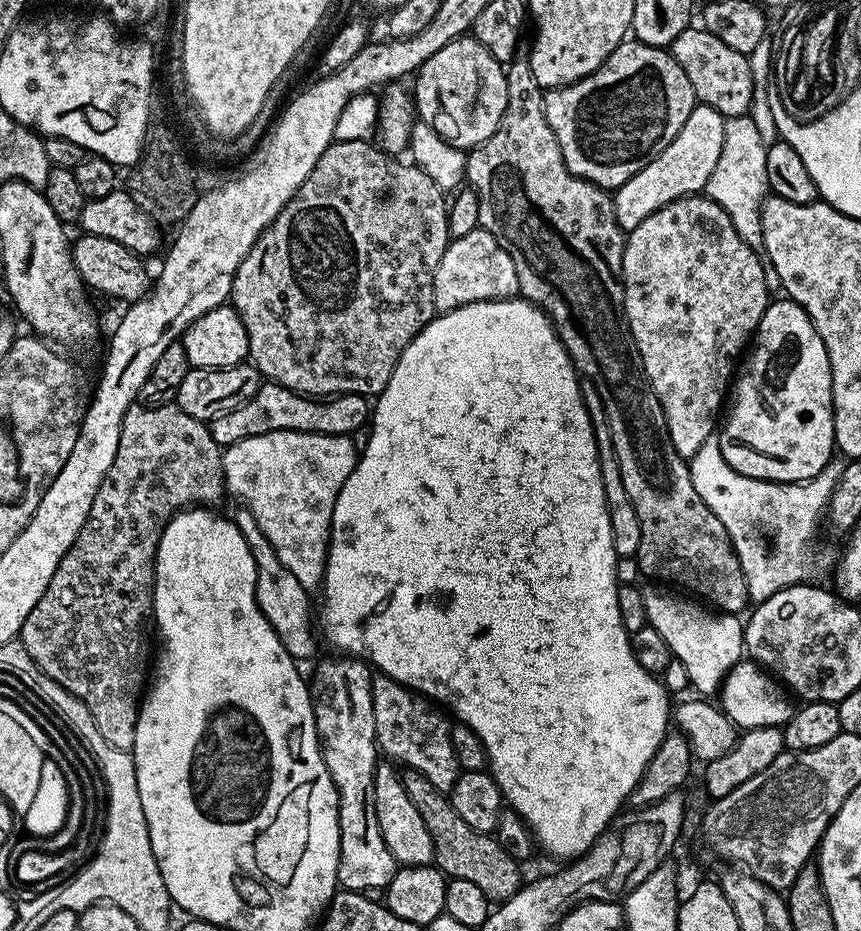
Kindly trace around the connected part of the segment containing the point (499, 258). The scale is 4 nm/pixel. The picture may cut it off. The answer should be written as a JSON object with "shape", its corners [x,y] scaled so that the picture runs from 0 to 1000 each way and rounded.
{"shape":[[[556,243],[546,251],[531,253],[521,261],[504,294],[508,336],[521,335],[532,329],[556,322],[588,322],[598,319],[603,313],[602,290],[597,290],[592,273],[578,264],[574,251]]]}

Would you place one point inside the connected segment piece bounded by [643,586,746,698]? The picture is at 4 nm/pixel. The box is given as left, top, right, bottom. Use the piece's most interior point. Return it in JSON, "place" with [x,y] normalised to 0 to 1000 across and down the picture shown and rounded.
{"place":[821,691]}

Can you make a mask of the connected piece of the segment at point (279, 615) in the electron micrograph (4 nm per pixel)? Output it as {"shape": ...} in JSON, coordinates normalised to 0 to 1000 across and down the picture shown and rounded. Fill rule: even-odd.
{"shape":[[[279,549],[276,552],[273,551],[272,557],[295,595],[300,651],[304,655],[304,660],[309,660],[309,668],[314,668],[314,672],[318,672],[318,681],[323,681],[328,694],[332,694],[339,708],[345,711],[358,709],[367,700],[367,683],[362,680],[365,653],[358,650],[360,638],[351,629],[351,625],[346,625],[346,621],[341,621],[341,617],[337,617],[337,612],[332,612],[332,608],[328,608],[328,599],[323,599],[323,595],[318,595],[318,586],[314,586],[309,574],[304,574],[304,569],[292,550]]]}

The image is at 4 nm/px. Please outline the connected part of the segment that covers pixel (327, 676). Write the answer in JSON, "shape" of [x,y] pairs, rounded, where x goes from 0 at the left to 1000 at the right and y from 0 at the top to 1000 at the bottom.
{"shape":[[[404,702],[387,706],[364,720],[360,742],[372,809],[395,858],[395,925],[390,948],[407,958],[437,960],[440,954],[449,955],[462,929],[444,900],[444,892],[439,892],[439,874],[434,870],[434,831],[439,820],[432,753],[434,722],[422,708]]]}

